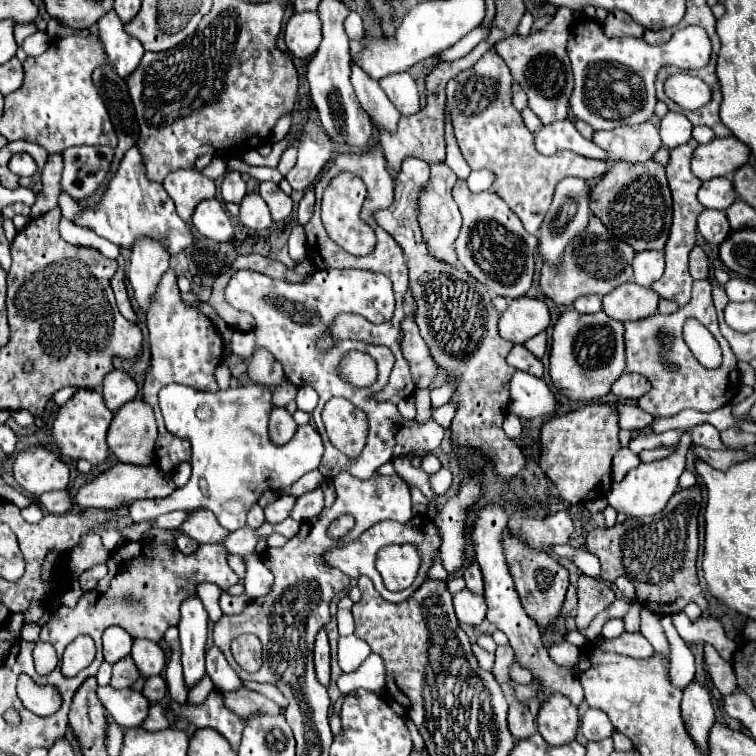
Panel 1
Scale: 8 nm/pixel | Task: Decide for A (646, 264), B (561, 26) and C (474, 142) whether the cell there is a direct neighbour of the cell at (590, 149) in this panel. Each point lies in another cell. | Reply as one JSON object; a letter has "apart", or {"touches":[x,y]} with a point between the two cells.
{"A":"apart","B":{"touches":[556,120]},"C":{"touches":[563,150]}}

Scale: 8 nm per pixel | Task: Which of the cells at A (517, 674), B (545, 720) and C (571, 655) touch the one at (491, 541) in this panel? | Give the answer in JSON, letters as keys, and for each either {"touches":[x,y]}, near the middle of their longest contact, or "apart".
{"A":{"touches":[525,668]},"B":{"touches":[564,696]},"C":{"touches":[557,664]}}

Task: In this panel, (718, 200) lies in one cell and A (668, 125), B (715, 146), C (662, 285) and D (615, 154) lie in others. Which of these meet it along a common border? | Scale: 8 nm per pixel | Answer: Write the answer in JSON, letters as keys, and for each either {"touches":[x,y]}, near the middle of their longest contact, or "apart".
{"A":"apart","B":{"touches":[716,176]},"C":{"touches":[698,197]},"D":"apart"}

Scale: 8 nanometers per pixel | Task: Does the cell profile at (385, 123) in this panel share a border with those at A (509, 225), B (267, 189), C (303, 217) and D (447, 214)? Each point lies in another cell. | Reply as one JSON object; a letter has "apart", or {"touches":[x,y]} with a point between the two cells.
{"A":"apart","B":"apart","C":"apart","D":"apart"}

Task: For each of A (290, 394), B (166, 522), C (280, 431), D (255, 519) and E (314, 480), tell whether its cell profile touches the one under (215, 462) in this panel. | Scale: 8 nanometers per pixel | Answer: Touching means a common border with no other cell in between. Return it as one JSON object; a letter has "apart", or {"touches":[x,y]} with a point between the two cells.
{"A":{"touches":[271,396]},"B":{"touches":[171,511]},"C":{"touches":[268,433]},"D":{"touches":[248,511]},"E":{"touches":[301,476]}}

